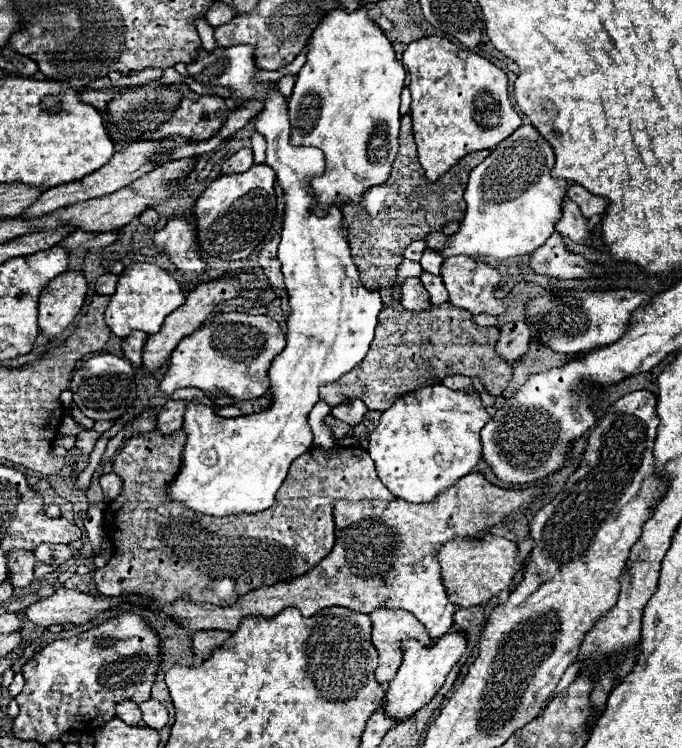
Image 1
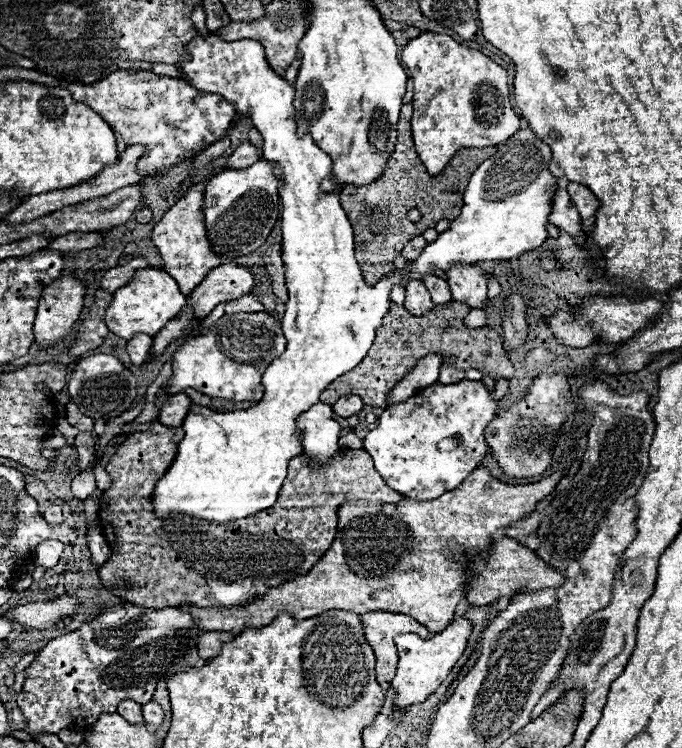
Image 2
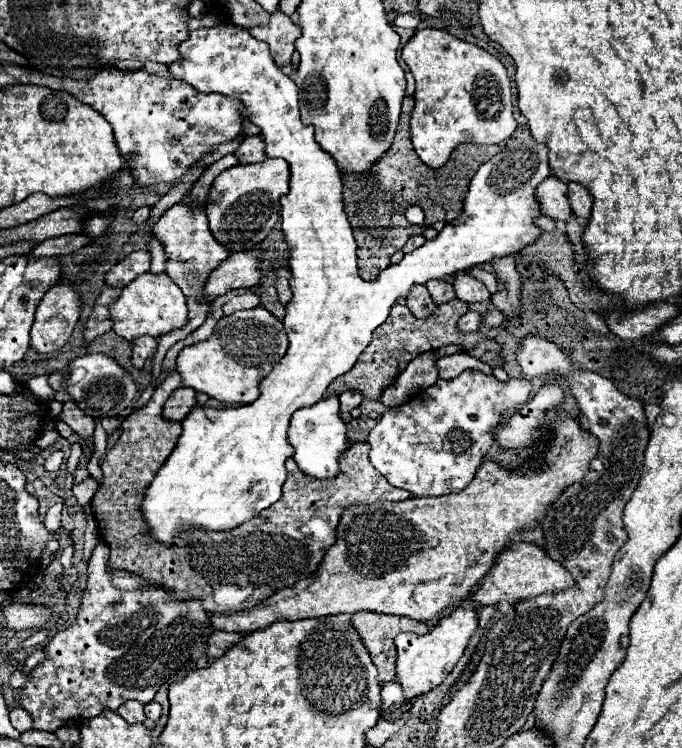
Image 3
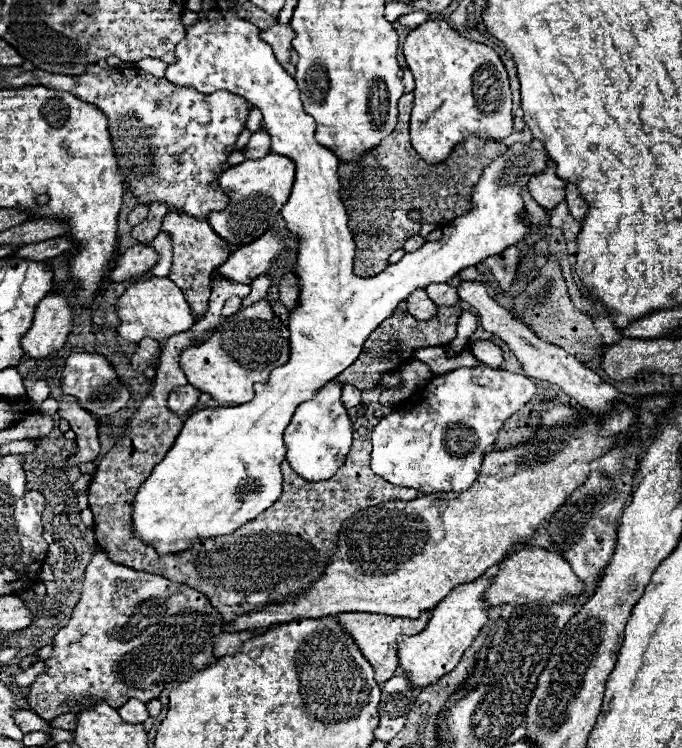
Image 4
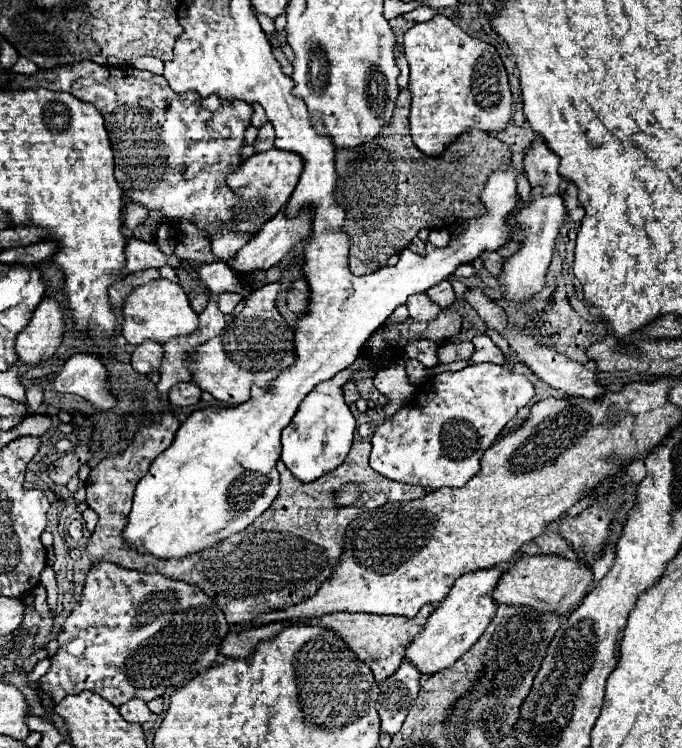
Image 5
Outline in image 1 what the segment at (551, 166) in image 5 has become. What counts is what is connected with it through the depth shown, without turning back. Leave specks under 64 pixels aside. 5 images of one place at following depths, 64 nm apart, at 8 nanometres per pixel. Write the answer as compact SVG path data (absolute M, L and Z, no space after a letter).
M564 196L562 216L560 216L560 220L556 220L554 228L556 228L556 232L560 232L562 236L566 236L574 242L584 242L590 236L590 228L586 224L586 218L582 216L580 208L568 196Z

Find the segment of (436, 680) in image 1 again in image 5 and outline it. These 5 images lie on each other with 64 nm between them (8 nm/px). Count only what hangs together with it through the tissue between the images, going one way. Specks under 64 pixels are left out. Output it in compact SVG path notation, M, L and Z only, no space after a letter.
M492 566L460 576L454 582L450 594L432 612L424 630L408 644L406 660L410 664L416 664L416 668L420 668L422 674L436 674L452 666L454 660L458 660L464 652L468 652L468 648L472 648L472 644L480 640L480 636L486 632L486 628L496 616L498 604L496 600L492 600L492 592L498 580L504 576L504 572L506 568Z

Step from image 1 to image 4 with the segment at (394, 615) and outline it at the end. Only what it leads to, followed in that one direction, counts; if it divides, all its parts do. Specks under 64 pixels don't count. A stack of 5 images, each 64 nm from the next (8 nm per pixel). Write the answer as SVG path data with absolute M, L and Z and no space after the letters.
M342 612L334 616L338 620L338 624L352 636L352 640L356 642L356 646L360 648L362 656L372 664L374 672L376 672L376 682L382 684L386 680L390 680L394 676L394 672L398 670L398 636L406 634L412 636L416 632L422 632L422 628L426 628L428 620L430 620L430 612L422 612L416 620L410 618L396 618L396 616L384 616L384 614L368 614L368 612Z

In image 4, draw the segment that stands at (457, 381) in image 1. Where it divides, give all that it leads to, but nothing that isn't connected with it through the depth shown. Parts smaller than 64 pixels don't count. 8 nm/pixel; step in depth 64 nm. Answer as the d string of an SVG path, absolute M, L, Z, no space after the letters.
M424 346L424 348L418 348L418 350L414 350L412 356L416 360L424 362L434 374L444 374L444 372L452 372L452 370L462 368L462 366L476 366L476 364L480 364L472 354L464 354L460 358L448 360L442 346Z

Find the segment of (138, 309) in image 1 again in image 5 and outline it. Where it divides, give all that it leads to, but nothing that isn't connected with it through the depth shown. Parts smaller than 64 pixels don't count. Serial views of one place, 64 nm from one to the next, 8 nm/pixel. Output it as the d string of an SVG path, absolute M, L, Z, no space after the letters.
M166 278L148 282L148 284L132 290L126 298L122 336L134 346L142 344L144 340L166 344L172 338L194 334L196 328L198 328L198 314L190 308L188 296L184 294L184 290L178 284L174 284Z

